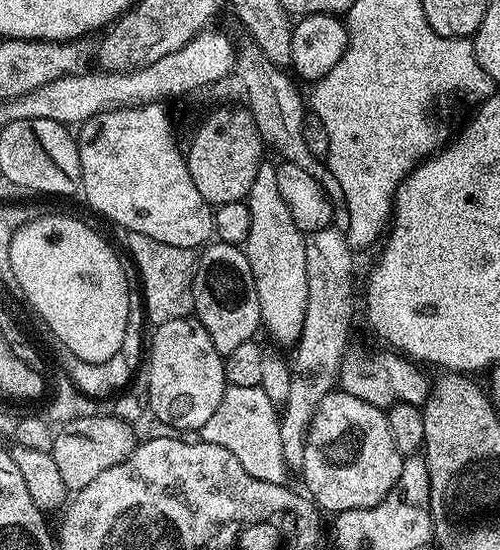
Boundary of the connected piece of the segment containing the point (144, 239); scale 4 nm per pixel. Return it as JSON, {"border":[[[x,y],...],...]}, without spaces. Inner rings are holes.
{"border":[[[127,233],[127,249],[139,268],[139,281],[143,284],[141,296],[145,317],[152,326],[158,327],[173,319],[190,317],[195,312],[195,266],[197,253],[185,247],[169,247],[169,243],[157,243],[149,235]]]}

